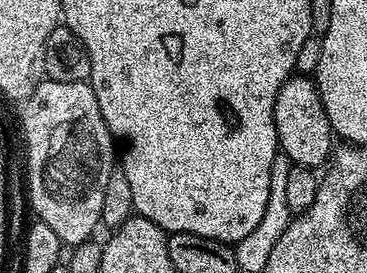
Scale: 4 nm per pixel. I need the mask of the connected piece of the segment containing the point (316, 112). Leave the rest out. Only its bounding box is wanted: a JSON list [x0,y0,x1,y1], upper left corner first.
[274,77,332,169]

